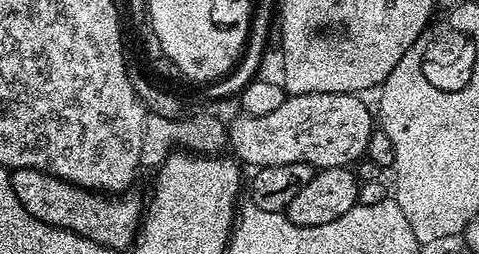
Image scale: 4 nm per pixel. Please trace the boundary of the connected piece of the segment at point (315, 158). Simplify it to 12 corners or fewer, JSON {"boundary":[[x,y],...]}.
{"boundary":[[356,93],[287,96],[229,122],[243,166],[353,166],[376,117]]}

